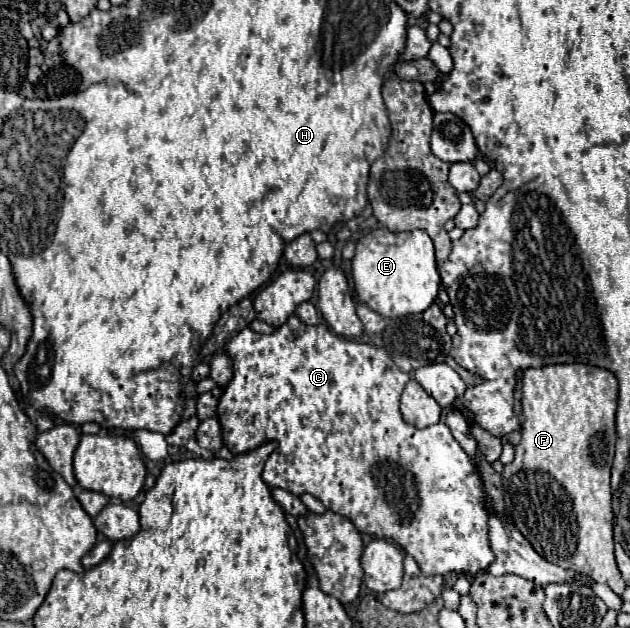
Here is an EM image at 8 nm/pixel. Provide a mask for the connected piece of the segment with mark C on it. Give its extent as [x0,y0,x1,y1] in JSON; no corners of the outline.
[217,315,493,575]

